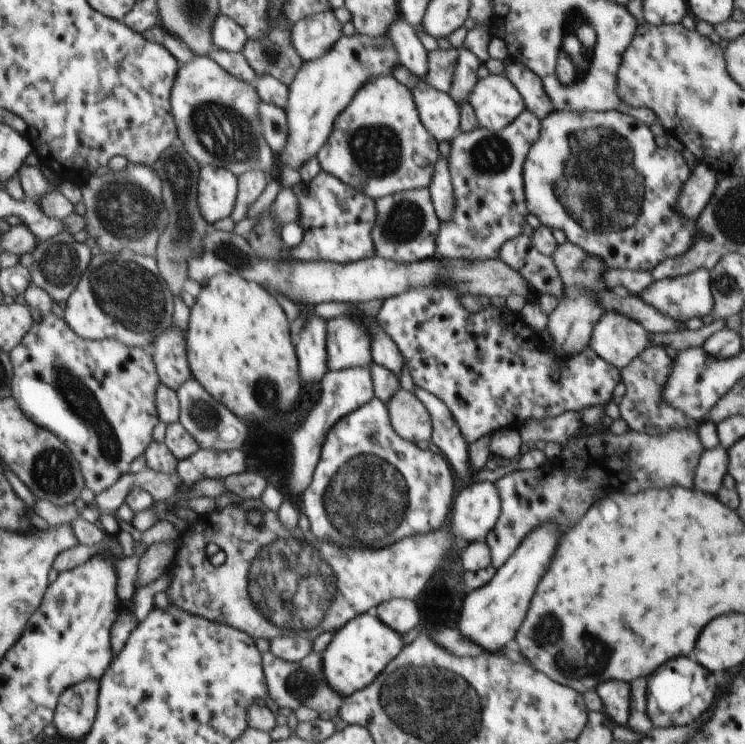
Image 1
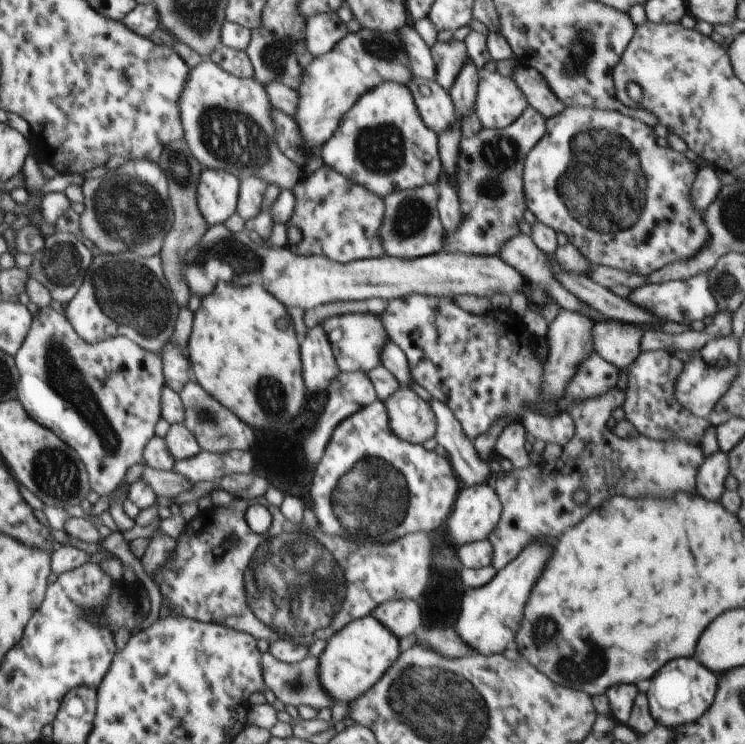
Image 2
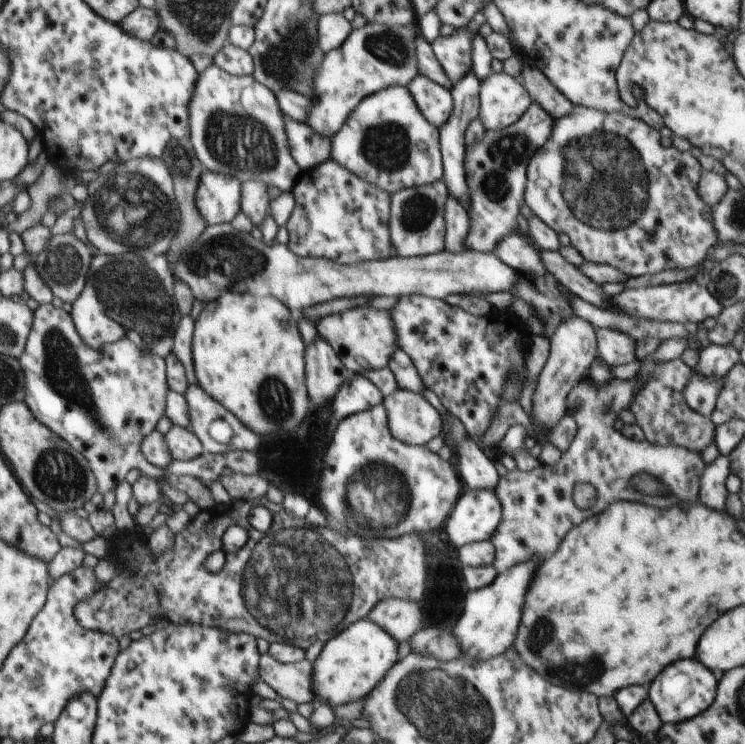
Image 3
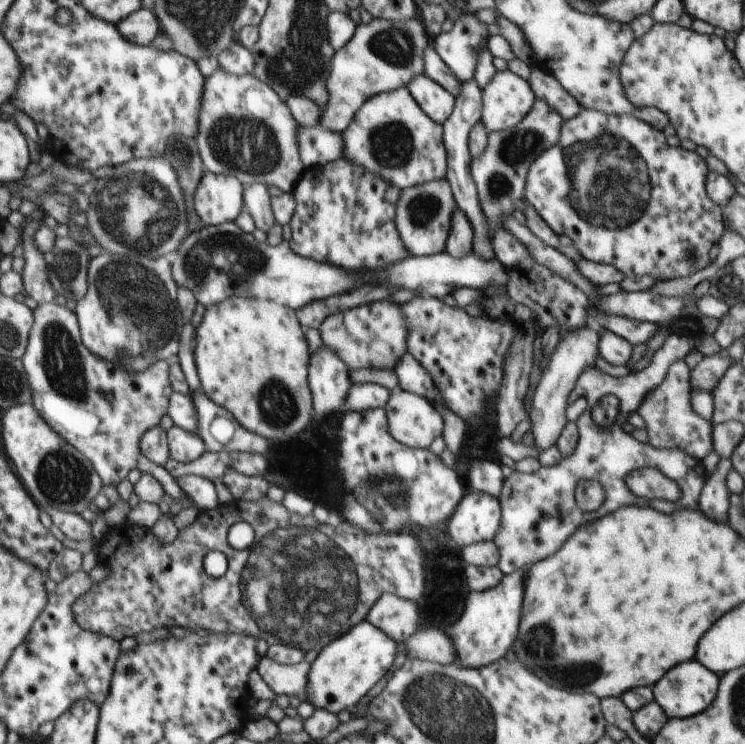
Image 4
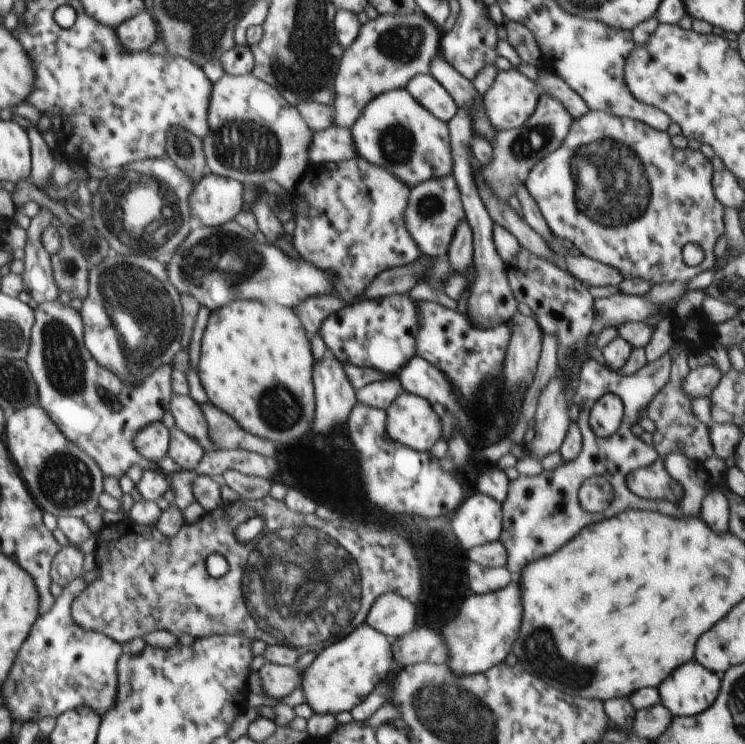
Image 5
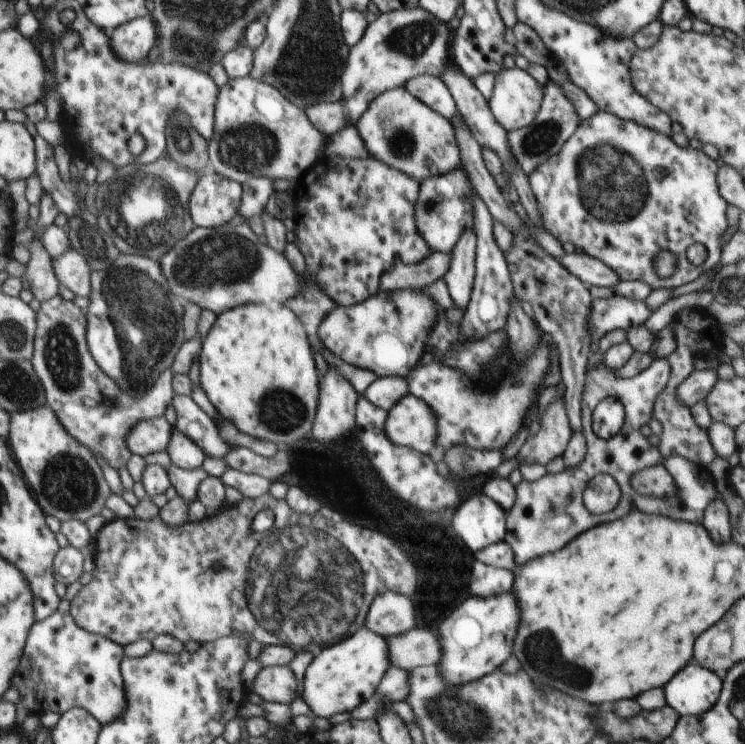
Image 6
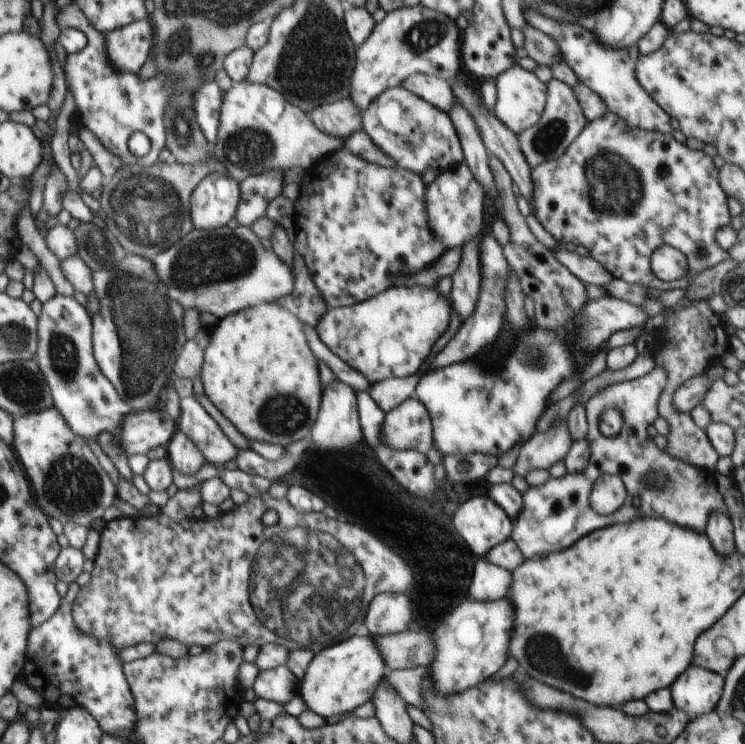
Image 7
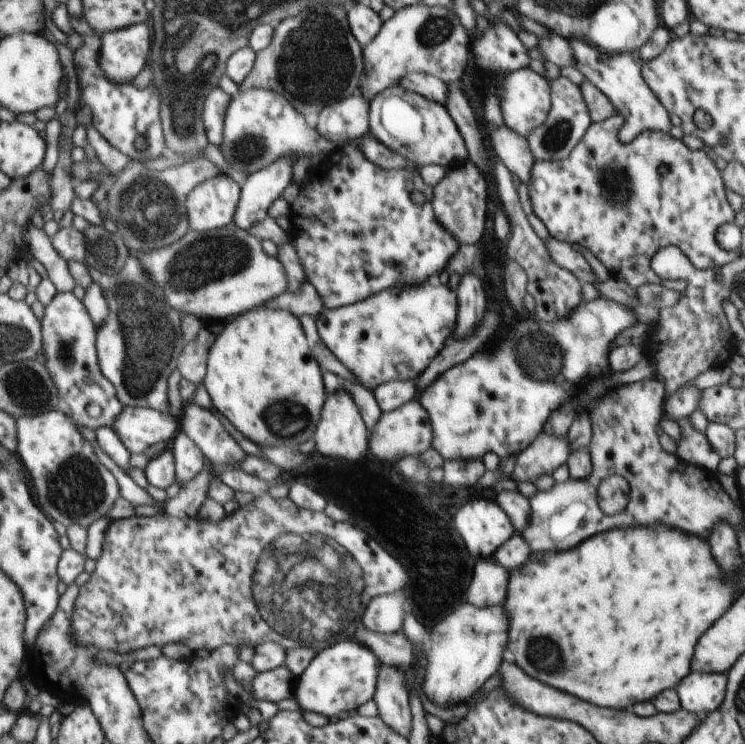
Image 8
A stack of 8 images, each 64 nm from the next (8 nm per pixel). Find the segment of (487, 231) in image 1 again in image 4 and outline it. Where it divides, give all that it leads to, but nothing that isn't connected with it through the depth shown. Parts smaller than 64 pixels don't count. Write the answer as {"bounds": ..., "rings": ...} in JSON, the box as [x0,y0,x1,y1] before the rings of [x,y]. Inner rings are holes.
{"bounds":[471,98,565,238],"rings":[[[536,98],[532,110],[516,126],[487,133],[485,151],[479,157],[472,157],[471,175],[476,183],[481,209],[489,222],[491,238],[498,229],[504,229],[503,218],[512,215],[514,202],[524,198],[530,165],[545,150],[558,144],[565,120],[548,102]]]}

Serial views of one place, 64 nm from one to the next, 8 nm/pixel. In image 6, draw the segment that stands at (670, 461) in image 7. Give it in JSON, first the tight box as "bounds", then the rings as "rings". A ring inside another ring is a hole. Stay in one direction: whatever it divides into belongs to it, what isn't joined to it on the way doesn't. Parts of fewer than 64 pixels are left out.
{"bounds":[505,359,720,573],"rings":[[[654,359],[648,369],[629,379],[616,378],[614,372],[602,364],[587,372],[581,404],[581,432],[587,442],[585,459],[575,467],[566,467],[559,474],[546,473],[542,478],[534,481],[523,479],[515,487],[514,506],[506,511],[507,535],[505,541],[510,544],[515,554],[517,566],[512,570],[517,573],[517,568],[525,562],[556,552],[564,548],[570,540],[574,540],[579,534],[591,529],[592,526],[612,522],[618,518],[624,518],[632,511],[640,511],[646,514],[662,514],[674,520],[686,520],[700,524],[704,518],[706,507],[716,498],[720,498],[715,487],[716,480],[708,467],[696,464],[687,458],[672,455],[664,458],[659,448],[652,446],[647,437],[642,434],[640,428],[648,424],[653,418],[653,408],[657,396],[666,388],[671,366],[663,359]],[[604,398],[620,398],[625,408],[625,421],[622,430],[616,436],[604,440],[594,434],[592,428],[593,410]],[[662,465],[668,469],[677,486],[674,496],[658,498],[641,495],[631,485],[631,478],[635,472],[646,467]],[[598,473],[609,474],[617,480],[621,488],[621,501],[610,512],[599,515],[592,514],[583,503],[583,492],[588,486],[588,481]]]}

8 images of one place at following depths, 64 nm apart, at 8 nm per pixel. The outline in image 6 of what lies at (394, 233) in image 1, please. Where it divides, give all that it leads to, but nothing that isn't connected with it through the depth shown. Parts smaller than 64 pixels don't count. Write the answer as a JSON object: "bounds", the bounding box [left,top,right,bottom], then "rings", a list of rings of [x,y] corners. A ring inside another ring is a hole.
{"bounds":[415,167,474,253],"rings":[[[463,167],[421,182],[419,197],[415,202],[417,229],[433,252],[450,253],[464,231],[473,228],[474,211],[473,184]]]}

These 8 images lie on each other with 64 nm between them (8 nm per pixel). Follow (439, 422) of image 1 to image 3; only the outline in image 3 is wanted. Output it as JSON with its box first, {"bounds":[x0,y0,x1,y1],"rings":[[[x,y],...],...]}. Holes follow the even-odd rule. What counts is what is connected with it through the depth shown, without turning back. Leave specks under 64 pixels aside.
{"bounds":[443,417,501,492],"rings":[[[452,417],[443,432],[448,432],[445,444],[452,452],[458,454],[459,476],[464,489],[486,489],[495,492],[501,476],[498,475],[495,464],[486,457],[479,444],[467,435],[463,424],[456,417]]]}

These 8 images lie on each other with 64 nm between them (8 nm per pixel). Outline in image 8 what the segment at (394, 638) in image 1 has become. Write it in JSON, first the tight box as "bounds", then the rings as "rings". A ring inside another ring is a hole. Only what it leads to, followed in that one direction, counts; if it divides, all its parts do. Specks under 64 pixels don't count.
{"bounds":[293,641,380,716],"rings":[[[338,641],[312,659],[306,671],[297,678],[293,698],[302,712],[332,716],[355,712],[365,702],[372,701],[379,677],[380,662],[362,643]]]}

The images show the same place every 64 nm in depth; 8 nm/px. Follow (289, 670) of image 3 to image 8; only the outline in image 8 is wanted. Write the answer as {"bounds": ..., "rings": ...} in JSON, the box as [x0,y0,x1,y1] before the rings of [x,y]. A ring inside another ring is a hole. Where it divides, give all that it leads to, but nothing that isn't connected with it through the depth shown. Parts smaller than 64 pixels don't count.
{"bounds":[251,665,297,703],"rings":[[[286,665],[256,673],[251,681],[251,696],[254,700],[269,700],[279,703],[284,699],[293,698],[296,680],[297,678],[288,670]]]}

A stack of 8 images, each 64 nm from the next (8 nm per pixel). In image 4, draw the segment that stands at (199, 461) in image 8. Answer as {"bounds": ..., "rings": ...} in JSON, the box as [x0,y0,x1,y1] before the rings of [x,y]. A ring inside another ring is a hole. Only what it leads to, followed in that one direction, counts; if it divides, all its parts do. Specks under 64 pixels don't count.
{"bounds":[167,425,207,463],"rings":[[[174,425],[167,431],[170,458],[181,463],[191,463],[207,450],[200,436]]]}

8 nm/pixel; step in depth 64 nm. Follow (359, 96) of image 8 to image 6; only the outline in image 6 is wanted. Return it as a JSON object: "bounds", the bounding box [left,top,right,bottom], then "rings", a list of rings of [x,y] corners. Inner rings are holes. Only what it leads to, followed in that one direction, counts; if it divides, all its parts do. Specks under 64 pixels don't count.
{"bounds":[305,101,354,136],"rings":[[[340,101],[312,105],[305,110],[305,113],[310,116],[310,122],[316,126],[316,130],[320,130],[328,136],[336,134],[350,125],[354,126],[345,115]]]}

